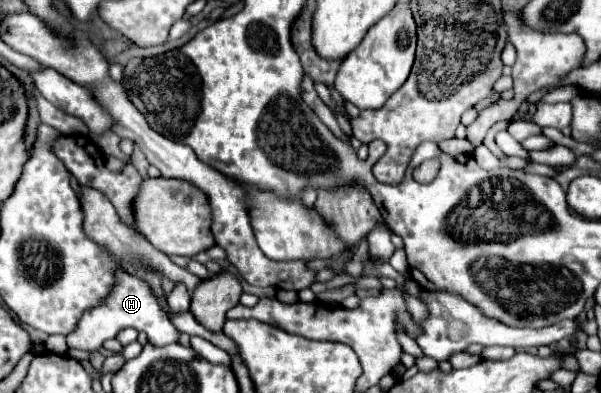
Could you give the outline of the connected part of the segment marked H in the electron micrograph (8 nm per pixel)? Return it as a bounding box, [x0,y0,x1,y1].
[68,272,178,350]

